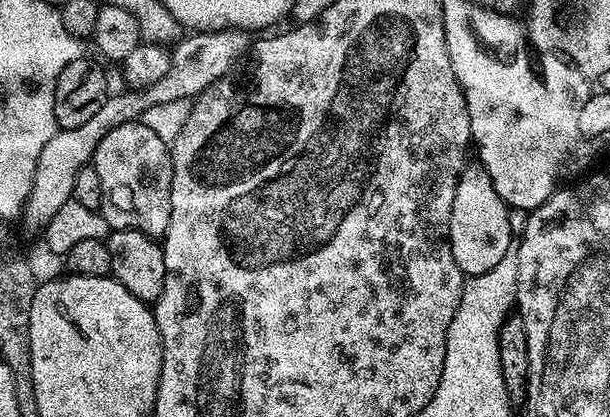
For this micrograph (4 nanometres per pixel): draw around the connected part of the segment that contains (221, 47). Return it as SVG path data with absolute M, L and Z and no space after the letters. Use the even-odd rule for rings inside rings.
M221 29L211 33L191 32L173 46L168 72L157 83L143 89L127 88L125 91L111 92L100 111L96 111L96 115L92 115L88 123L72 129L59 129L54 133L40 153L34 176L34 190L31 191L24 210L25 218L38 224L38 227L45 226L52 219L52 215L56 215L56 211L60 211L60 207L64 207L64 203L73 198L76 175L84 165L93 162L100 139L104 139L104 135L108 135L112 127L141 119L148 107L189 102L198 98L221 77L230 77L234 64L245 53L247 56L251 52L252 41L246 37L249 36L244 35L240 29Z

